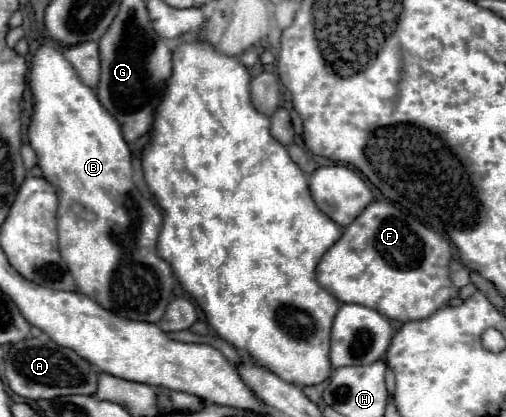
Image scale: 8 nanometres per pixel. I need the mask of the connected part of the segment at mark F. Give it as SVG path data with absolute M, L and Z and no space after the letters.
M372 202L348 228L344 228L342 238L322 256L316 266L316 276L318 284L334 294L340 302L364 304L368 308L376 308L386 318L408 322L434 314L436 310L444 308L448 300L458 296L458 288L448 276L450 258L452 248L436 230L406 216L388 202Z

